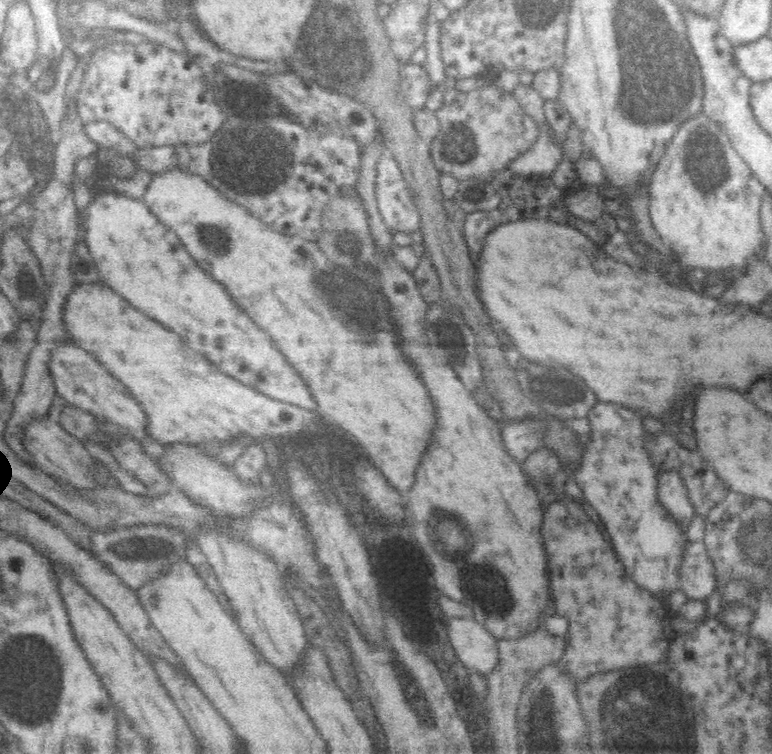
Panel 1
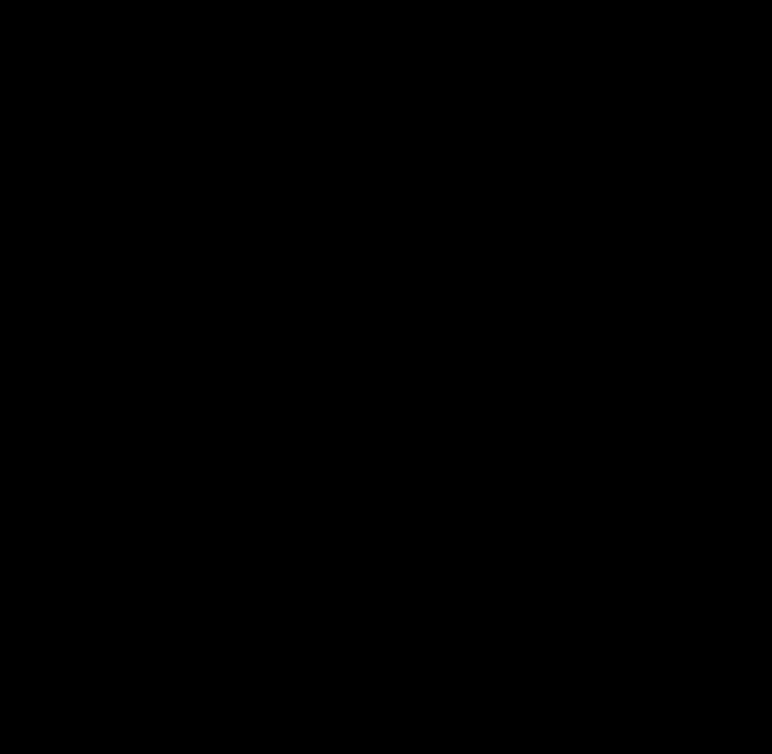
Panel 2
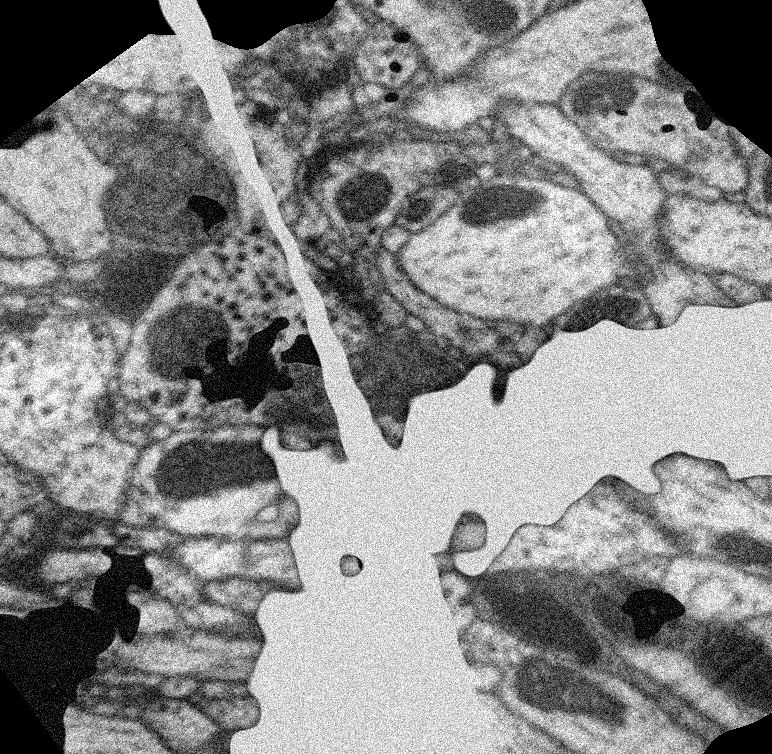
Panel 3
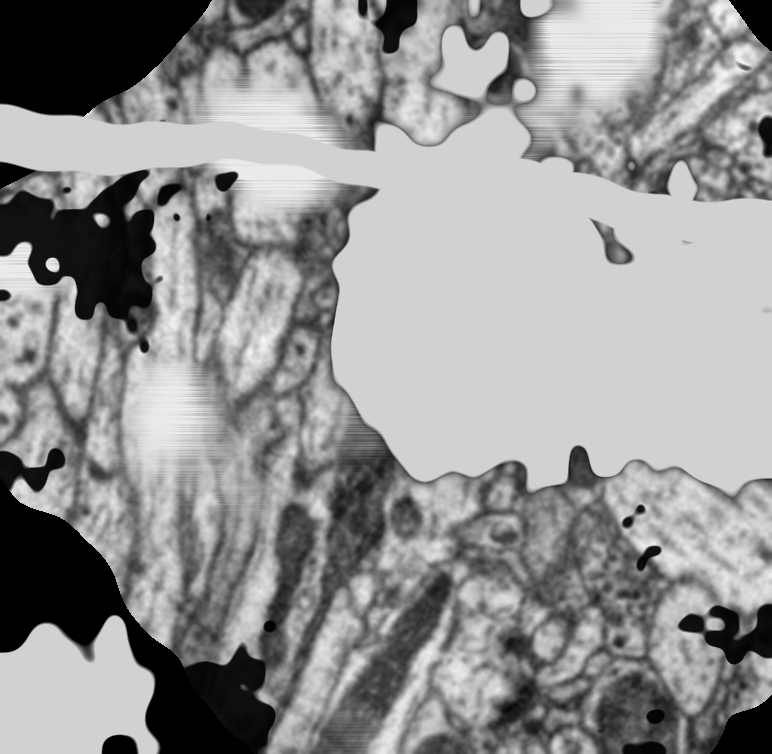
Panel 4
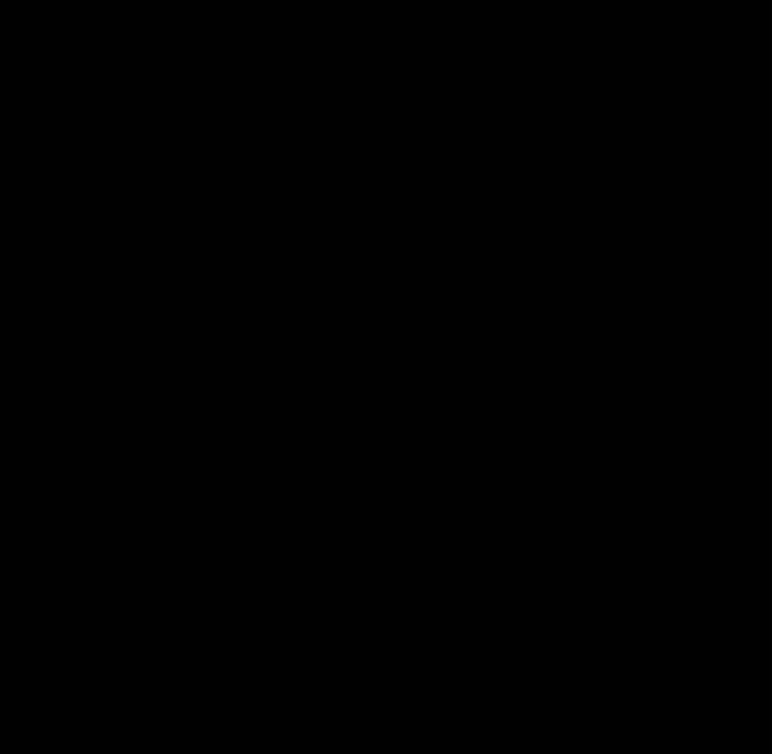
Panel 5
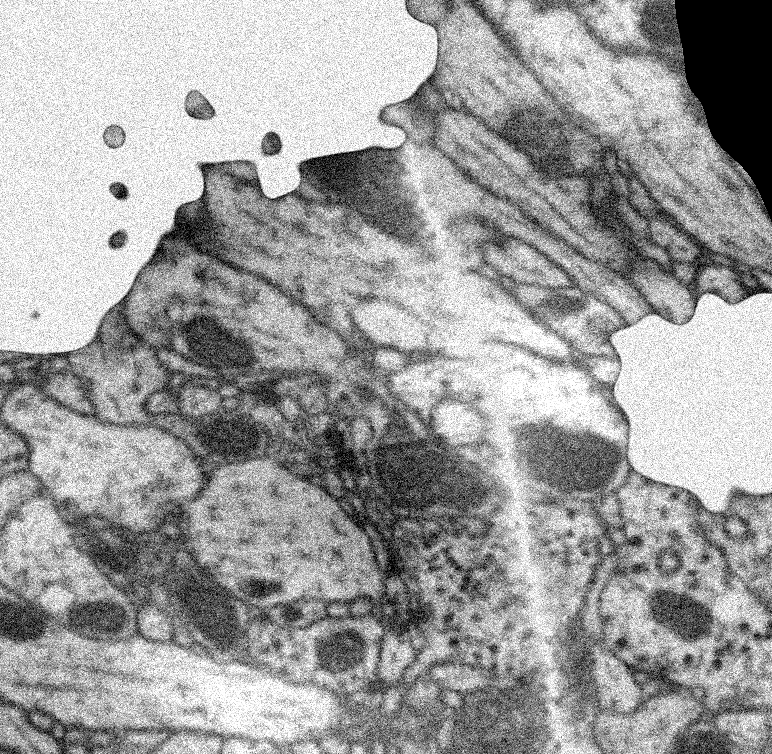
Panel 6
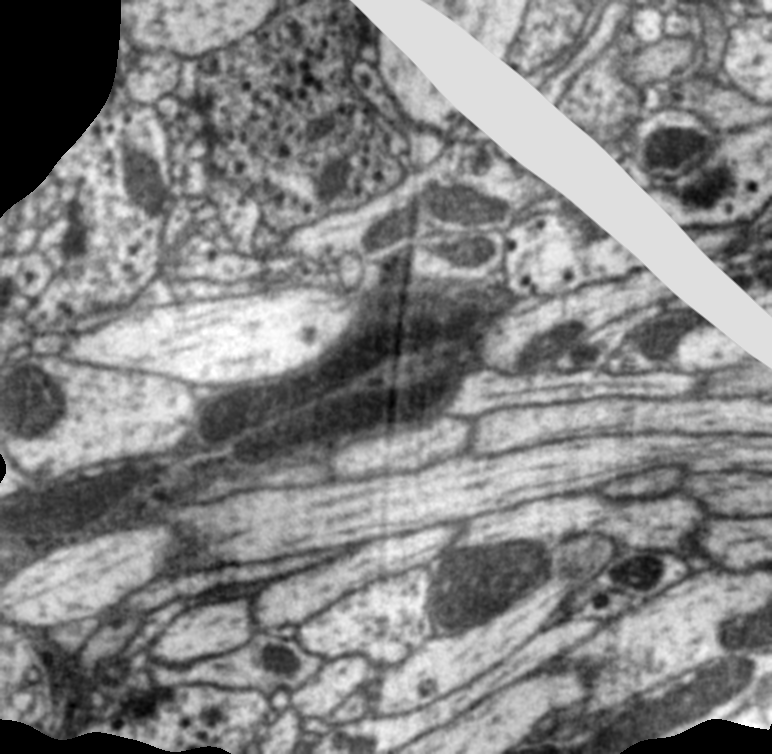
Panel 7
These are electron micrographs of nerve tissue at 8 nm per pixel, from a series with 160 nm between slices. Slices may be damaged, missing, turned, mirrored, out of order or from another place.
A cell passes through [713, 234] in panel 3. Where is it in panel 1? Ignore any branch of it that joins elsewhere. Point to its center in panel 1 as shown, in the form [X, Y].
[745, 447]

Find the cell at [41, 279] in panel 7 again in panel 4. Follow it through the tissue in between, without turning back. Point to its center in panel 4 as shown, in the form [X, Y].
[728, 15]

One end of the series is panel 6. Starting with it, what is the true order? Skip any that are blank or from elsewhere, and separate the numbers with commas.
6, 3, 1, 4, 7

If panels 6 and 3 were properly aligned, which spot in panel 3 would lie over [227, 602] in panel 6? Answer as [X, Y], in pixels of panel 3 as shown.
[499, 177]

